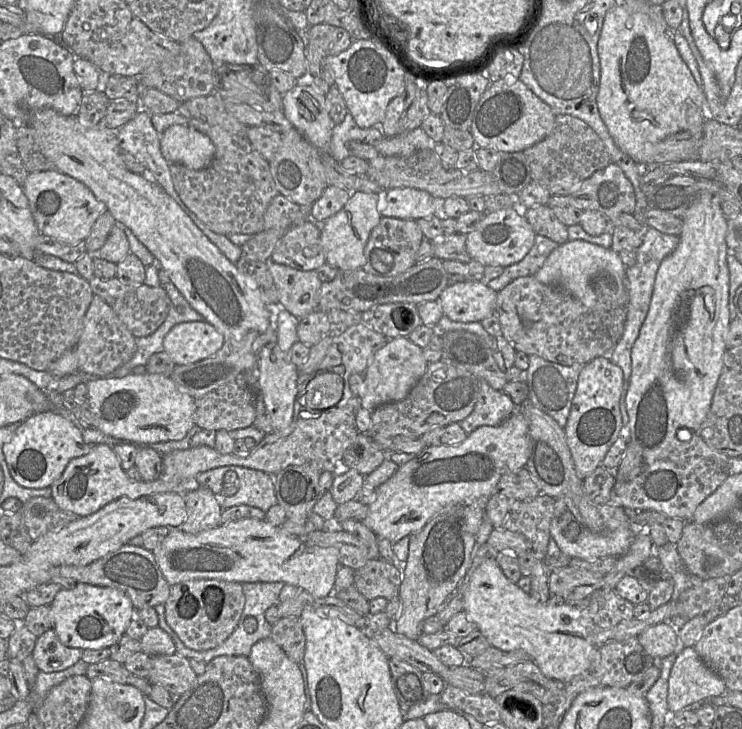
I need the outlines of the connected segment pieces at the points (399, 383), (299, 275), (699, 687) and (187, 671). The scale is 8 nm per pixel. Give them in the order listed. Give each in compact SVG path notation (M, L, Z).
M408 337L390 339L374 354L363 373L365 393L359 398L361 407L373 412L380 405L404 399L424 375L427 365L422 349Z
M269 262L269 270L278 292L278 306L298 319L315 311L322 282L317 270L300 271Z
M685 647L676 657L668 679L669 713L720 697L726 691L724 681L700 659L694 647Z
M175 653L172 655L157 655L151 657L153 657L153 666L148 680L152 685L160 685L170 694L177 695L183 695L194 685L198 676L191 668L188 658Z

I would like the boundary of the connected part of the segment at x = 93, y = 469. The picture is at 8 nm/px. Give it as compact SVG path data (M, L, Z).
M96 444L88 454L74 458L68 463L62 475L52 484L50 498L60 509L85 517L121 497L137 499L147 495L171 492L185 495L187 491L181 484L168 483L162 479L150 482L131 480L121 467L113 447L108 444Z

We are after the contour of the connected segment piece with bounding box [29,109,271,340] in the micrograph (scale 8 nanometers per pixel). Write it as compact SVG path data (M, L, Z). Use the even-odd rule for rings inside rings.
M44 109L36 113L29 123L38 137L42 154L60 171L86 185L95 197L103 202L117 223L131 230L137 239L151 252L171 283L179 290L190 306L203 316L205 321L213 325L227 339L241 339L250 331L260 334L269 328L271 308L262 300L256 280L239 271L213 244L207 236L193 223L188 215L156 182L146 176L131 172L122 159L122 150L118 142L119 129L105 126L85 127L77 115L62 115L52 109Z

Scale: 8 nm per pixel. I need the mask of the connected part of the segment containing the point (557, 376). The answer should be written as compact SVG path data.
M537 355L529 356L529 367L525 371L525 382L529 390L529 403L551 416L564 429L570 413L577 381L585 364L564 366L550 362Z

